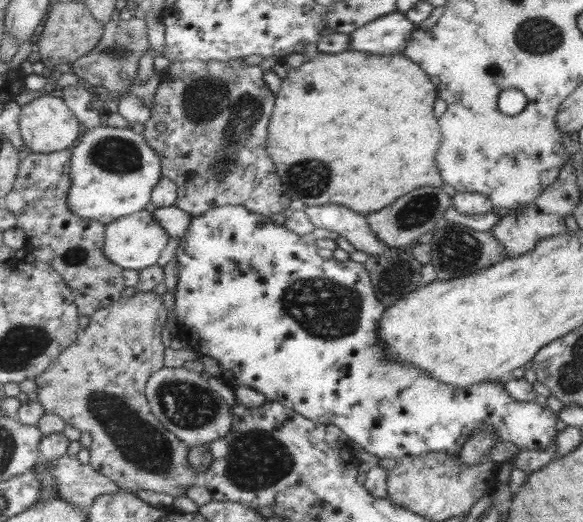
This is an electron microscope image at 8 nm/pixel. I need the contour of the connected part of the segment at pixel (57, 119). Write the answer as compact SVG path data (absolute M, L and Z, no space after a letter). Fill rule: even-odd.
M33 95L22 100L20 129L28 152L50 153L71 149L79 141L81 126L61 97Z

